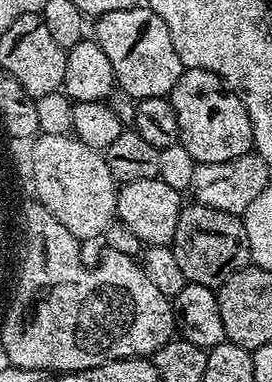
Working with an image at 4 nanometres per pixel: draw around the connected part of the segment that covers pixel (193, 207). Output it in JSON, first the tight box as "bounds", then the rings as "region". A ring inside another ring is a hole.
{"bounds":[169,202,251,290],"region":[[[191,202],[183,207],[181,218],[177,218],[177,234],[173,234],[169,246],[188,284],[200,284],[206,288],[218,290],[229,274],[251,264],[249,234],[245,234],[242,219],[204,204]]]}

